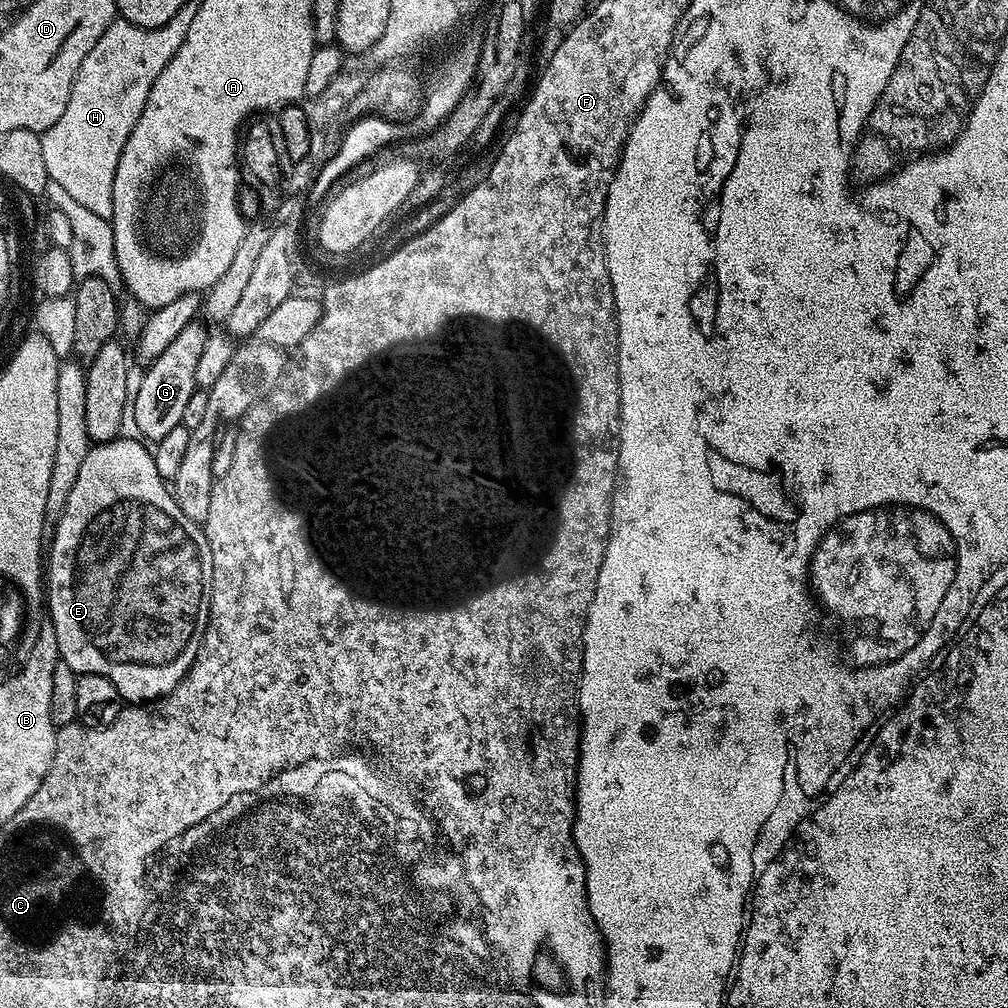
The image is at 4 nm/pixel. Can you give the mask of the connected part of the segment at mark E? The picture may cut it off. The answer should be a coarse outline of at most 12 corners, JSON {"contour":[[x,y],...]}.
{"contour":[[140,440],[88,451],[46,552],[60,660],[159,701],[212,559]]}

